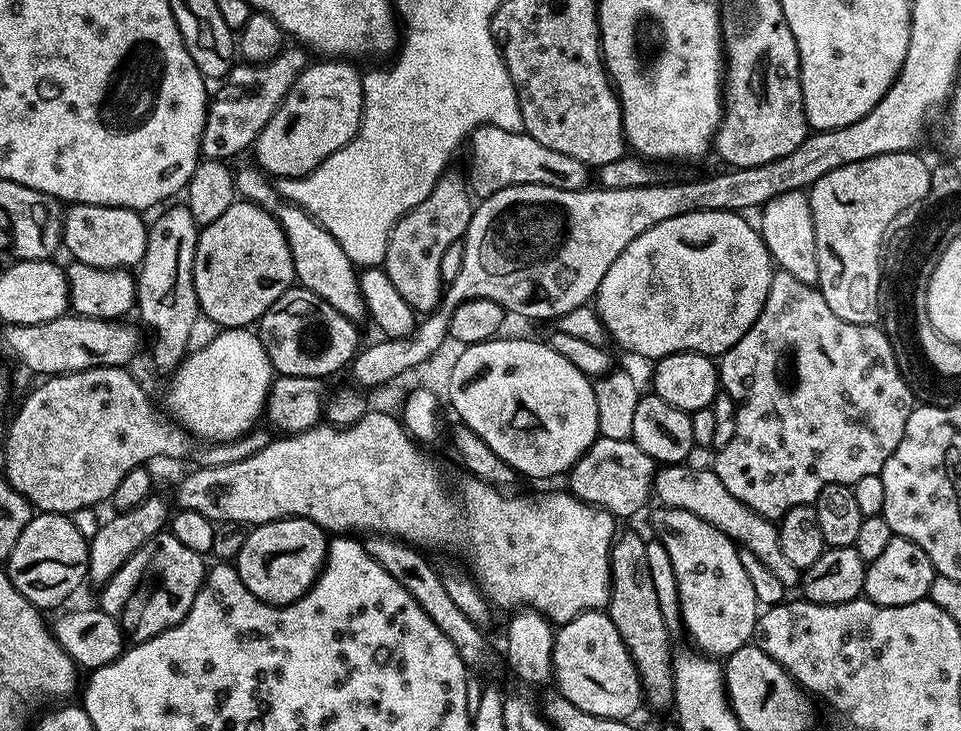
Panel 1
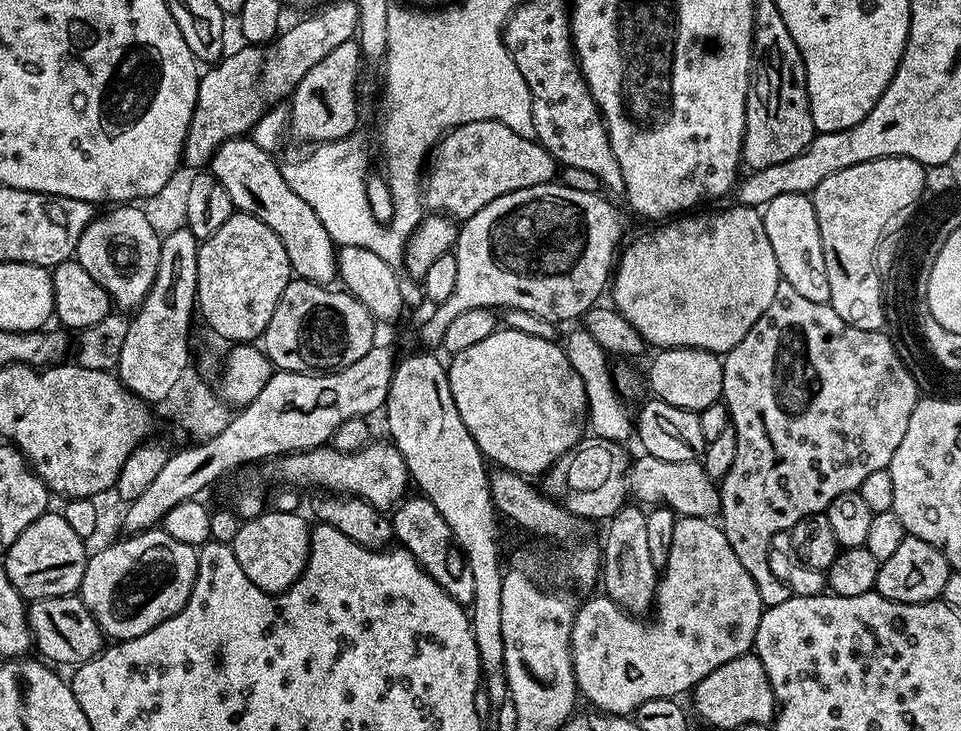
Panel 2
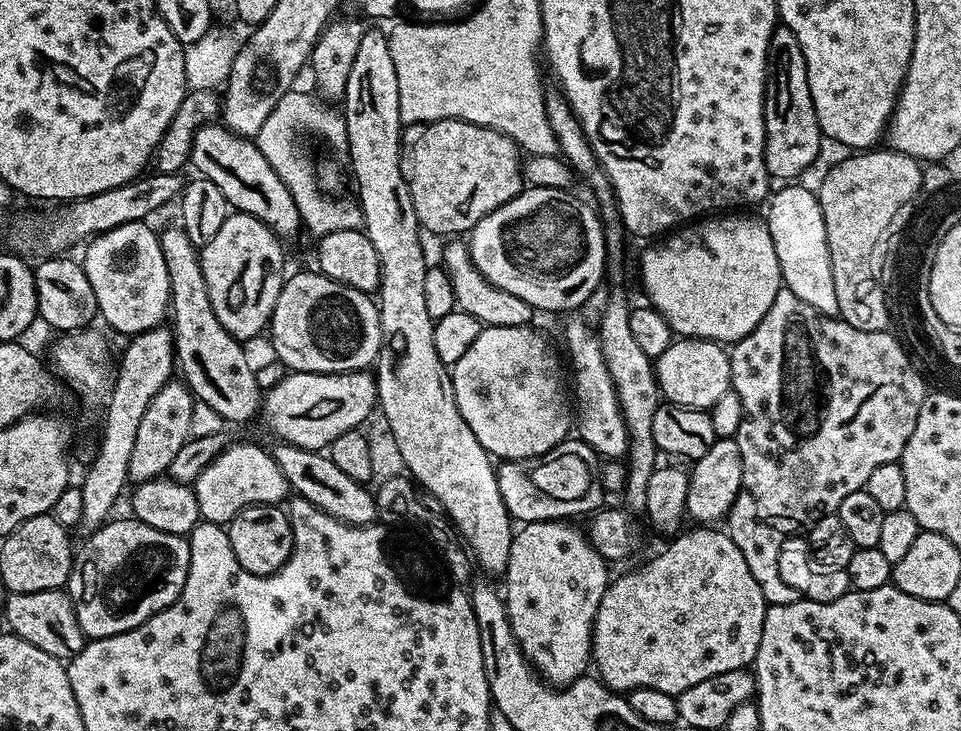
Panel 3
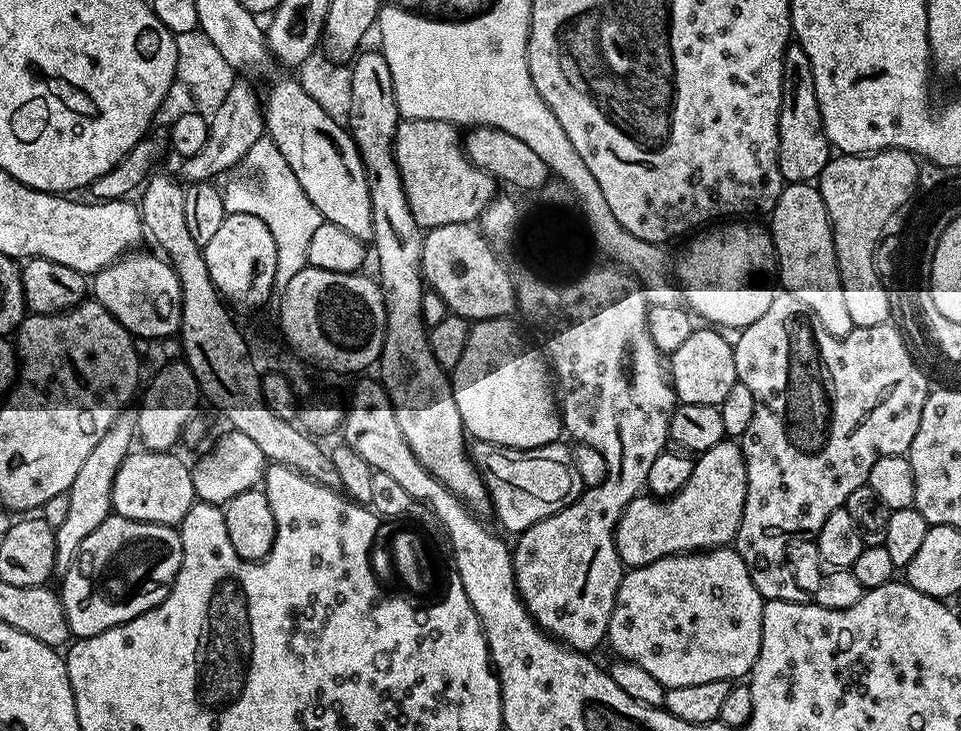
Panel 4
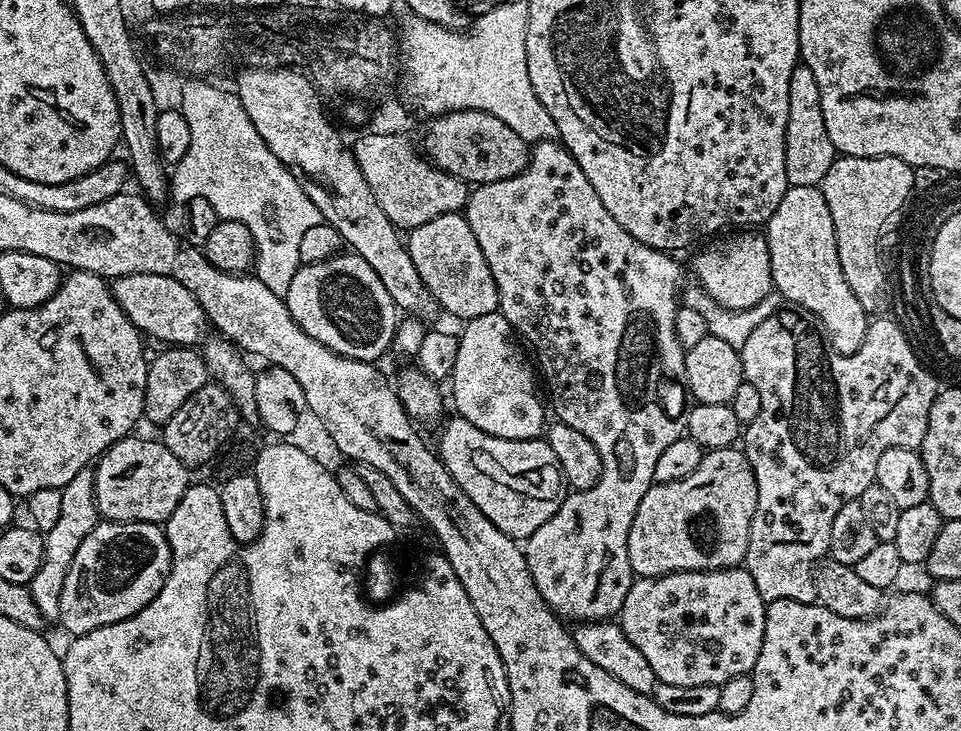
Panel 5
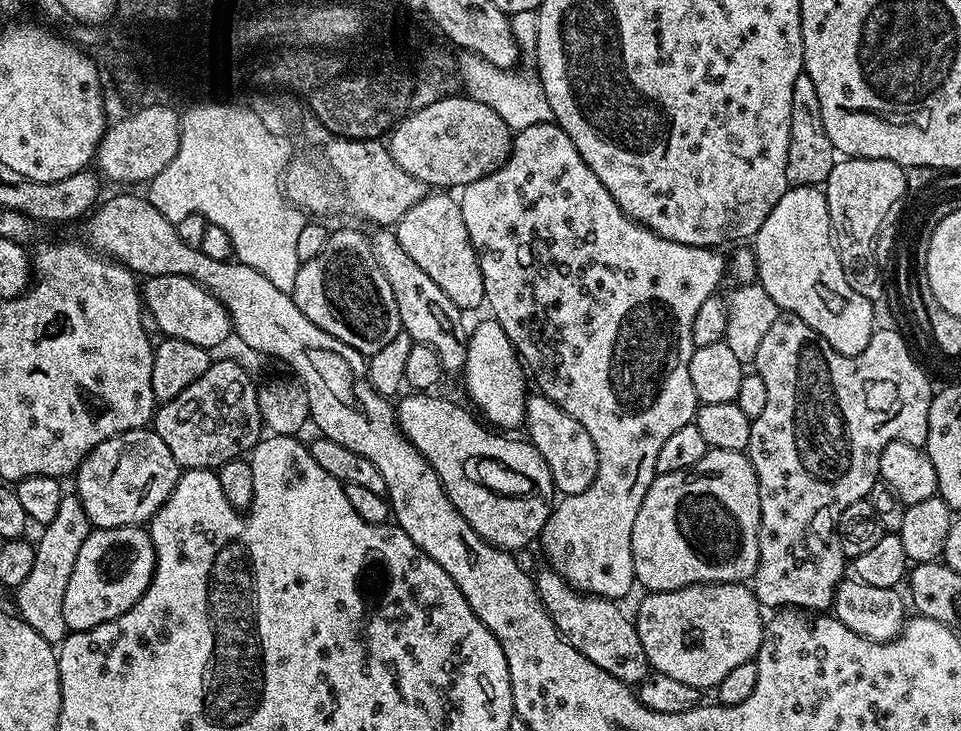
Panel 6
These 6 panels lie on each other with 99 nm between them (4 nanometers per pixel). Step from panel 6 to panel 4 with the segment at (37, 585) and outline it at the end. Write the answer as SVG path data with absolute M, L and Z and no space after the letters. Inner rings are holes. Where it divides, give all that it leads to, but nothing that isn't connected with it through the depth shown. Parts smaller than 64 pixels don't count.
M125 410L114 418L110 430L102 434L98 441L98 446L90 450L86 462L82 462L82 467L74 477L74 482L67 490L70 506L67 508L66 518L63 523L56 528L56 571L57 577L64 577L68 568L72 565L73 558L76 557L78 546L102 526L102 522L112 512L112 491L114 490L114 474L118 474L118 466L133 451L136 434L136 412ZM133 440L133 444L132 444Z

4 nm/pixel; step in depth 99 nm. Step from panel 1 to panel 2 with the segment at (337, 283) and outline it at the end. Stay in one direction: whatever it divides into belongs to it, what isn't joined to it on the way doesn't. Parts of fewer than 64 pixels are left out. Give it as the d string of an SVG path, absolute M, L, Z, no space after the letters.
M252 138L231 140L222 146L212 158L210 171L218 182L230 194L230 202L236 212L245 212L247 216L258 218L282 242L286 258L293 273L299 279L309 280L311 284L331 285L337 279L336 253L337 245L333 244L326 226L314 214L314 210L288 185L285 169L276 165L276 160Z

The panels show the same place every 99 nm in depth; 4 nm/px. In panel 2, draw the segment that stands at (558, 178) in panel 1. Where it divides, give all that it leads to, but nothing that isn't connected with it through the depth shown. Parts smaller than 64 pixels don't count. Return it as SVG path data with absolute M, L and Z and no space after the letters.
M501 120L466 122L450 132L445 132L440 143L432 149L426 164L426 175L422 180L422 195L425 205L433 213L450 216L457 222L463 222L478 214L482 206L494 202L494 198L502 198L502 194L510 194L514 190L539 184L550 184L557 176L556 160L540 145L539 140L522 138L522 134L514 134L514 130L510 130L510 126L506 126Z

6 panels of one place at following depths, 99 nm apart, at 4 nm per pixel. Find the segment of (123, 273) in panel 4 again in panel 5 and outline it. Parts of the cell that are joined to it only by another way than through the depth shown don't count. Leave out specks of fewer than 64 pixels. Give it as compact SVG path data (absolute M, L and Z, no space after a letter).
M126 274L115 277L110 287L126 318L130 318L132 325L145 337L153 336L164 346L196 346L201 343L206 317L194 294L190 294L182 282L174 282L174 278L162 274Z

